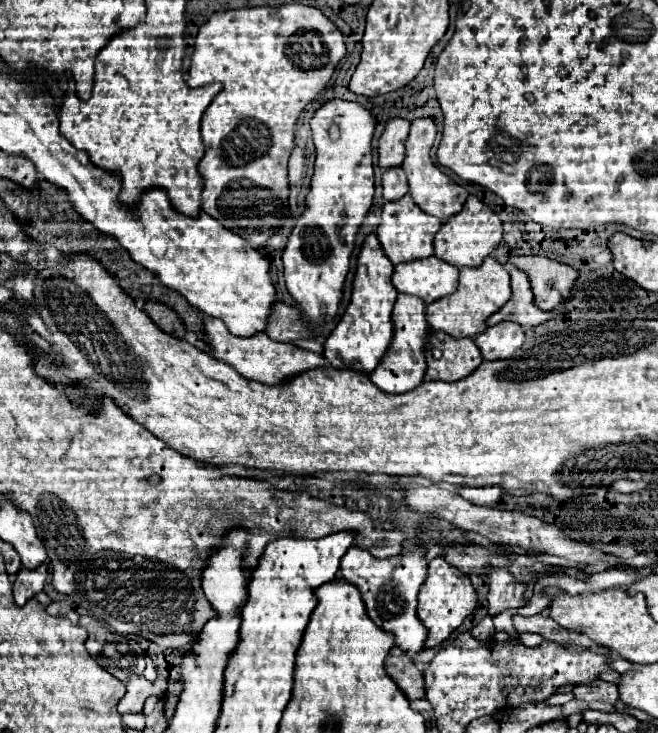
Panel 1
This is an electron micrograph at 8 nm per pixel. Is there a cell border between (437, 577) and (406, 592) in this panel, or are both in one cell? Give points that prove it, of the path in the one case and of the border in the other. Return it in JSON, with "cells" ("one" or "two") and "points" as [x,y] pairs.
{"cells":"two","points":[[424,647],[427,630],[422,622],[420,622],[416,612],[418,592],[426,581],[429,563]]}

